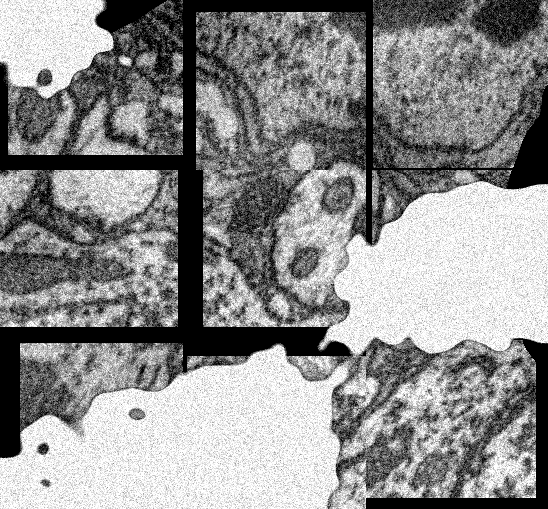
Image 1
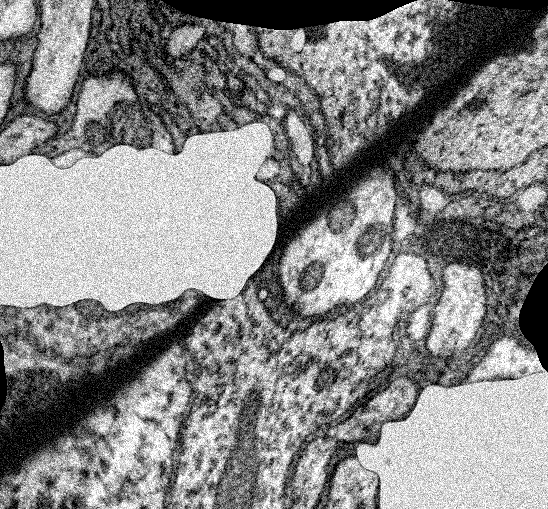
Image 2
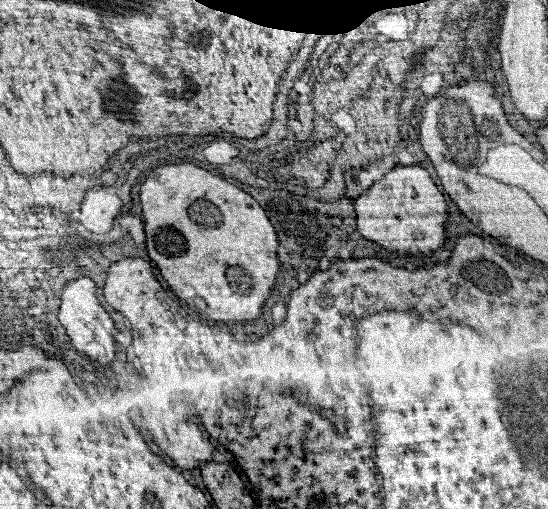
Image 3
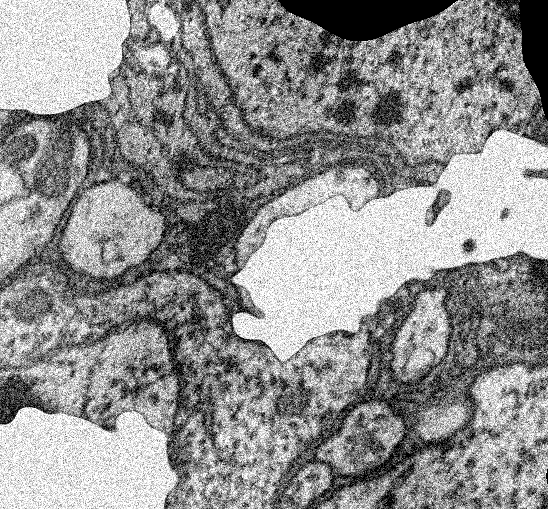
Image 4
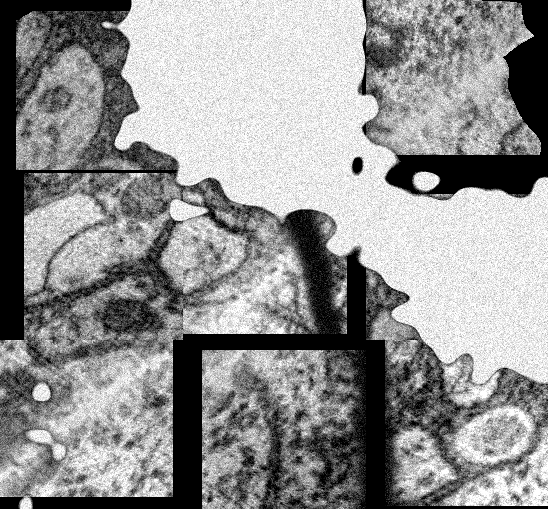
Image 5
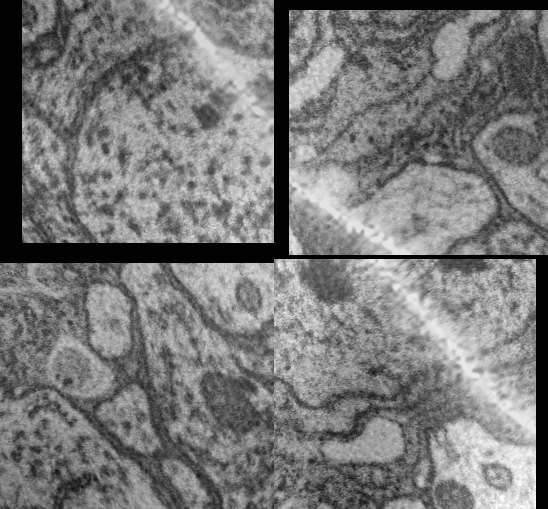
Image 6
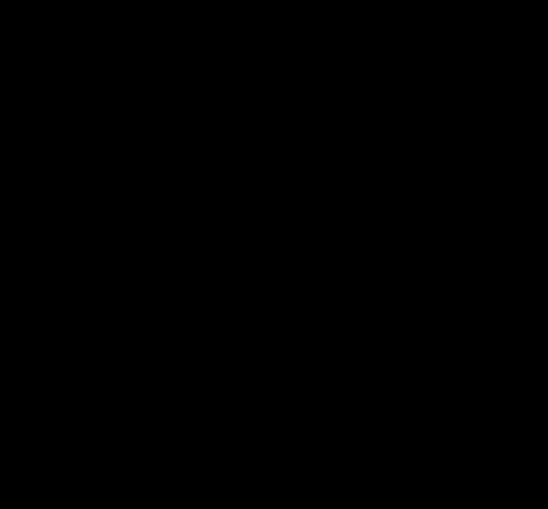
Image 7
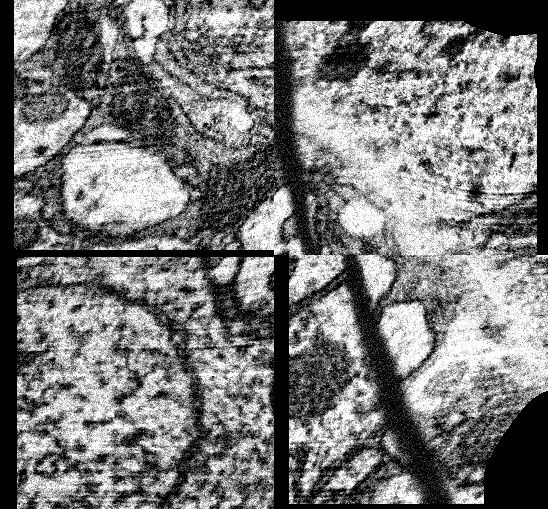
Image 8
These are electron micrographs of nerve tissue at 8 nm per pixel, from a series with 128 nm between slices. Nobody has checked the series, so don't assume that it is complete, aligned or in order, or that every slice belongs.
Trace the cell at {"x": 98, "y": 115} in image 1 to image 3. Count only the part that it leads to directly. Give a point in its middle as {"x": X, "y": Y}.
{"x": 406, "y": 213}

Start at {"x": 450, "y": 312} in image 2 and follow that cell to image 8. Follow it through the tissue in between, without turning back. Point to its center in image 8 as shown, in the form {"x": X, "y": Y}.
{"x": 399, "y": 343}

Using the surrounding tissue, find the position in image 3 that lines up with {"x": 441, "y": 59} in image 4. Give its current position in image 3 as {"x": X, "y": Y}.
{"x": 47, "y": 44}

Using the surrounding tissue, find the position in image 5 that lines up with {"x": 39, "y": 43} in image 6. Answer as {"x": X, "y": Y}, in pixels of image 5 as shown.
{"x": 348, "y": 366}

